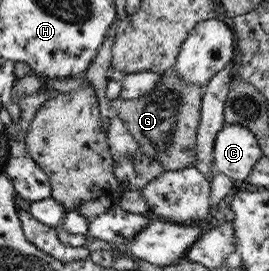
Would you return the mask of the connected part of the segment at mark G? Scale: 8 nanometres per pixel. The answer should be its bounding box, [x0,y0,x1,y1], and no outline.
[110,71,201,171]

